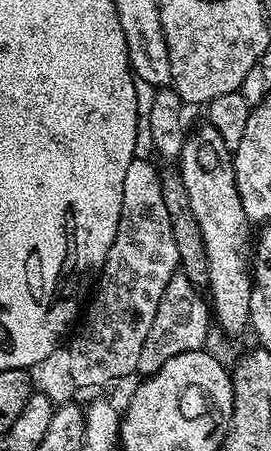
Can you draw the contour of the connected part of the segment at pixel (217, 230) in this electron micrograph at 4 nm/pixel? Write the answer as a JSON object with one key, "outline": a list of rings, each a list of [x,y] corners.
{"outline":[[[202,126],[188,134],[177,166],[189,193],[193,217],[197,217],[201,237],[205,237],[205,253],[209,257],[209,307],[214,322],[221,330],[239,335],[248,330],[251,318],[253,235],[247,232],[249,220],[237,193],[233,153],[215,127]]]}

